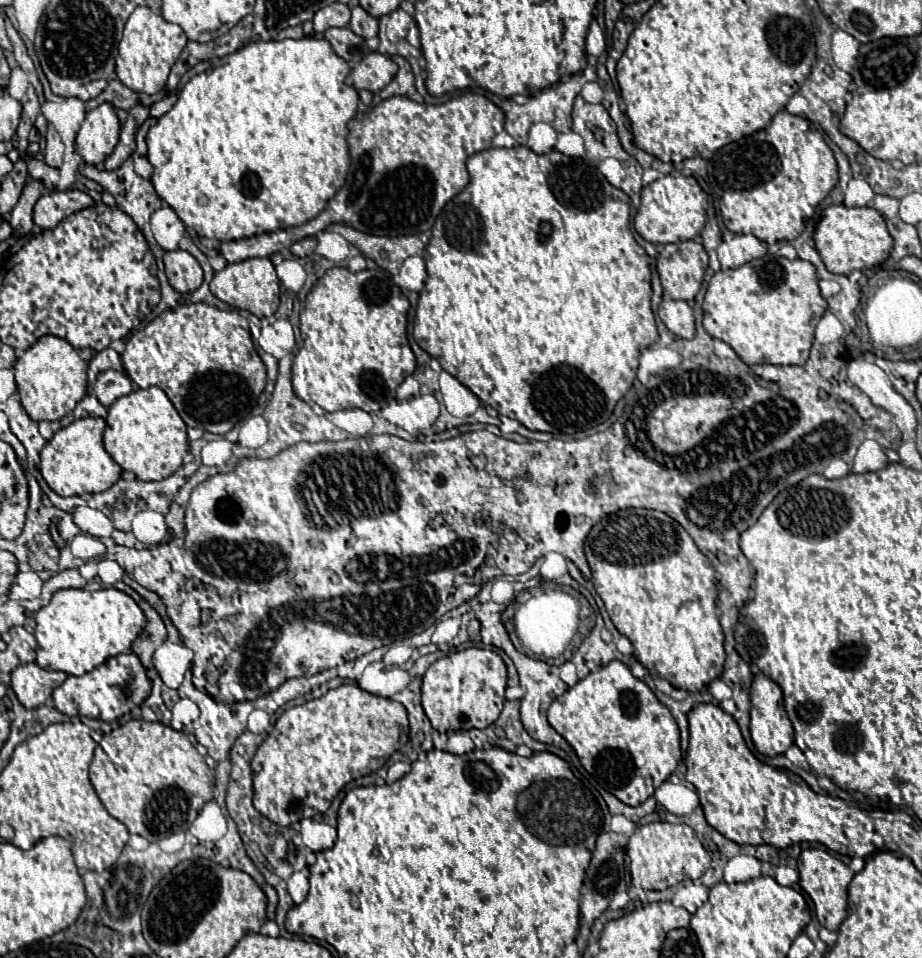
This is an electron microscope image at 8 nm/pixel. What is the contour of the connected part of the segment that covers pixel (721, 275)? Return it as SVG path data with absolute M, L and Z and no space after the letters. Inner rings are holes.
M766 253L742 267L714 273L704 297L704 329L728 343L748 363L804 365L814 341L814 327L828 303L820 295L814 265Z

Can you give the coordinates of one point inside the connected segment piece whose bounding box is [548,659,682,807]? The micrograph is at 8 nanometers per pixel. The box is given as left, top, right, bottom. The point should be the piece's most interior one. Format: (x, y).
(619, 730)

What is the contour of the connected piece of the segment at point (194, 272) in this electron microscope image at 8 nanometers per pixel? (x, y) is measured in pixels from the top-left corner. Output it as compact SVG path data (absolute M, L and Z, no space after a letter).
M176 249L164 253L164 265L168 281L178 293L192 293L202 285L202 267L188 251Z

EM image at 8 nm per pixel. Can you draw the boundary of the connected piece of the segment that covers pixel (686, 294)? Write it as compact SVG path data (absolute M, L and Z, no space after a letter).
M696 241L670 243L658 255L656 267L668 297L694 303L708 267L708 253Z

